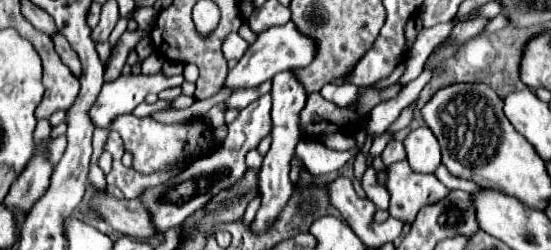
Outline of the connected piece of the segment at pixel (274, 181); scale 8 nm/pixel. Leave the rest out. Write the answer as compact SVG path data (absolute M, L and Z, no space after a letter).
M283 71L283 73L277 73L273 77L271 97L273 97L273 107L271 107L271 123L273 123L271 137L273 137L273 143L271 143L271 149L265 155L265 161L263 161L261 171L259 171L259 191L263 195L263 201L261 201L261 209L257 211L257 217L253 221L253 231L257 231L257 233L267 231L267 227L271 227L271 223L275 221L275 217L279 215L279 211L285 207L285 203L289 201L289 197L293 193L293 185L289 183L289 159L293 159L295 147L301 141L299 113L305 107L307 93L291 71Z

